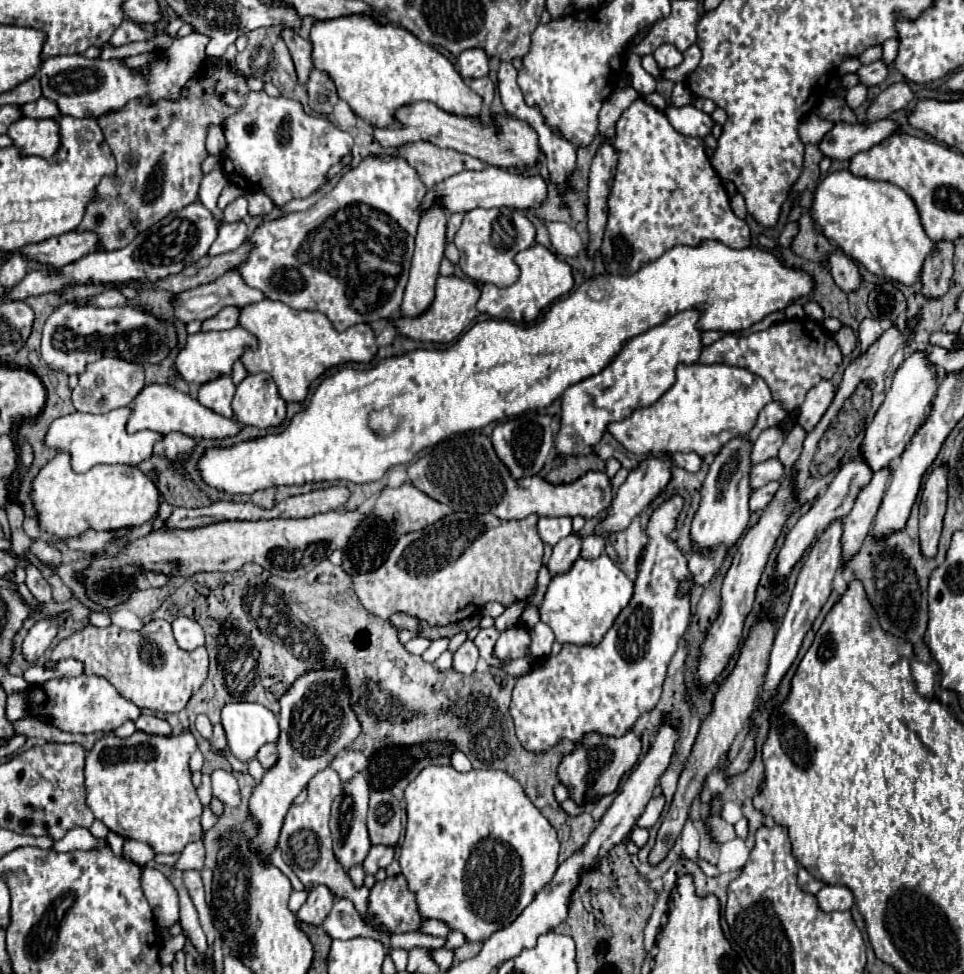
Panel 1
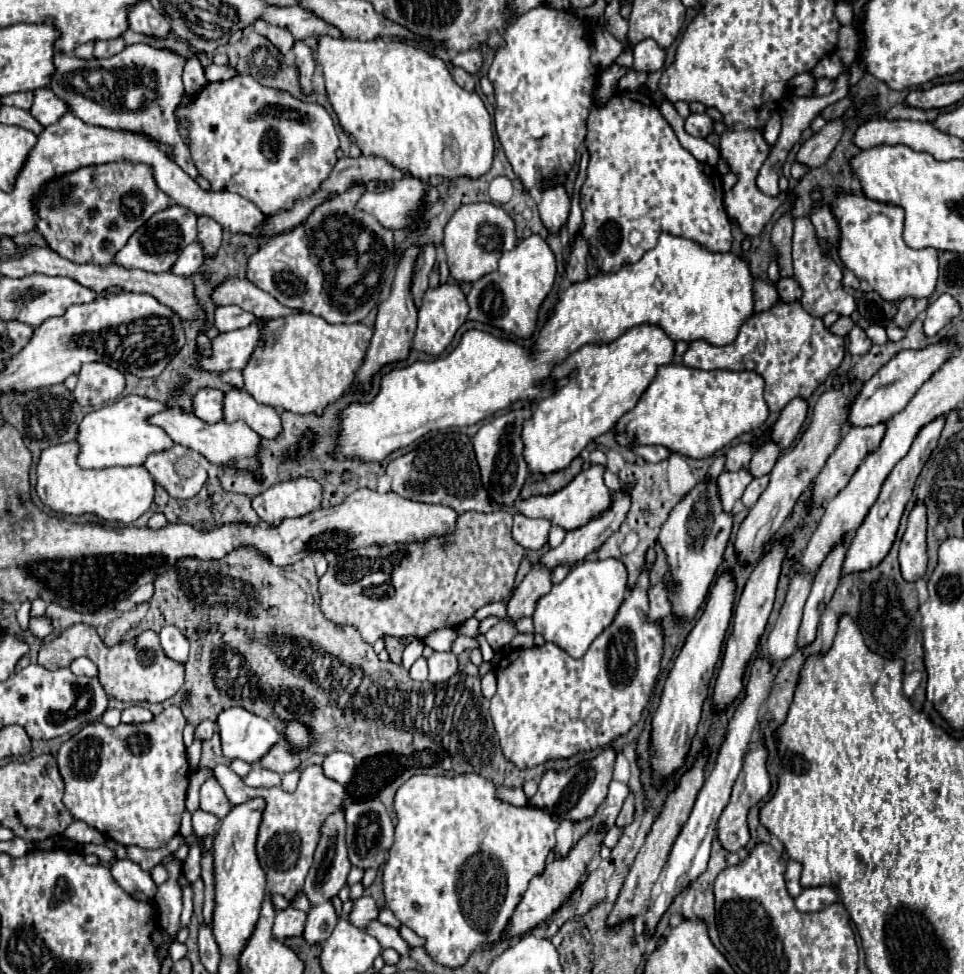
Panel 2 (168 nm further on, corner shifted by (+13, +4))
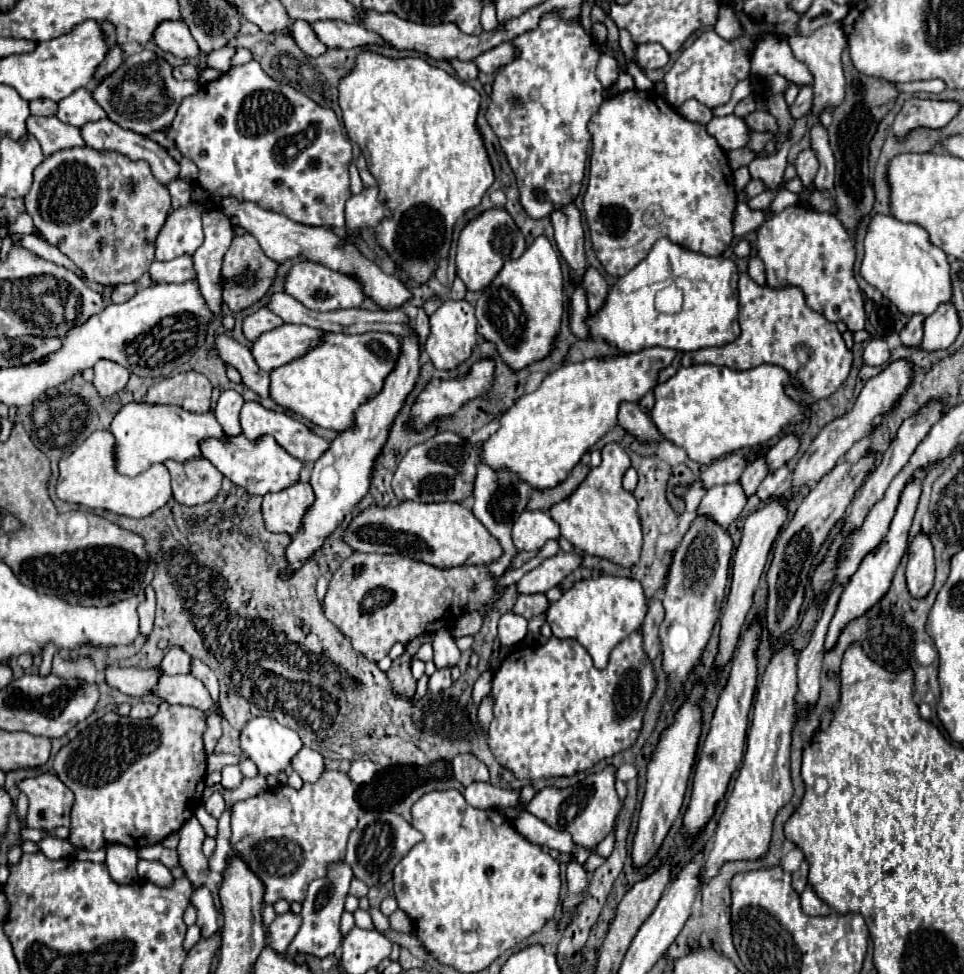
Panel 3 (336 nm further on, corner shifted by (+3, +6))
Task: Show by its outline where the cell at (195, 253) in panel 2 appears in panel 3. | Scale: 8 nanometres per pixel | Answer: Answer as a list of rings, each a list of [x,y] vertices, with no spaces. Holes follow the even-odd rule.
[[[179,256],[179,258],[169,260],[169,262],[155,260],[147,274],[151,278],[151,284],[187,282],[187,280],[195,278],[195,270],[191,268],[191,256]]]

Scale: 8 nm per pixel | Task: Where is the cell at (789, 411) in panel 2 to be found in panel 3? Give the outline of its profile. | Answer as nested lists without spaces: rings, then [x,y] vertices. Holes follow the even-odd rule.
[[[785,436],[783,440],[779,440],[767,454],[765,454],[765,462],[769,472],[775,472],[777,468],[781,468],[783,464],[787,464],[799,450],[799,440],[795,436]]]

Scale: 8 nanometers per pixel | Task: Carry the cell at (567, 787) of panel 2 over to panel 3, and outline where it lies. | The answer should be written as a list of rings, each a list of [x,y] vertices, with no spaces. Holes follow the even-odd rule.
[[[607,766],[599,774],[589,774],[577,786],[555,790],[543,788],[535,798],[525,806],[525,810],[555,830],[565,830],[571,834],[573,844],[579,848],[593,848],[599,844],[615,826],[615,818],[621,810],[621,800],[615,794],[615,768]]]

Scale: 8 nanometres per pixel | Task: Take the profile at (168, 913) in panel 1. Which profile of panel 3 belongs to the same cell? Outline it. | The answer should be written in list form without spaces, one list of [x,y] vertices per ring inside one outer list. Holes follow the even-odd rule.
[[[109,844],[105,848],[107,858],[105,866],[109,868],[109,876],[119,884],[137,882],[137,850],[123,844]]]

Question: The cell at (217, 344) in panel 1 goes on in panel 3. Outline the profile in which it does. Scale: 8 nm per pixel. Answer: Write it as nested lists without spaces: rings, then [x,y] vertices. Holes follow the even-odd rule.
[[[283,324],[275,328],[275,332],[265,332],[259,336],[259,340],[253,344],[253,356],[259,364],[259,368],[271,372],[279,366],[285,366],[313,348],[321,346],[327,332],[309,328],[309,326],[295,326],[295,324]]]

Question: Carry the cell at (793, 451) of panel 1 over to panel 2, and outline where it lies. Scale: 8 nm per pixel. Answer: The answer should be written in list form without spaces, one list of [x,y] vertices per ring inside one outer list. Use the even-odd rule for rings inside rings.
[[[773,440],[765,442],[761,448],[757,448],[757,452],[753,454],[753,460],[749,464],[749,470],[753,476],[763,476],[763,474],[769,474],[771,468],[775,466],[777,458],[781,454],[781,448],[779,444],[775,444]]]

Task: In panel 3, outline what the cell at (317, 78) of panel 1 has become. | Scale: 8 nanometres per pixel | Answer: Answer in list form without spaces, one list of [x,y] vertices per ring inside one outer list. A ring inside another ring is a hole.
[[[293,20],[293,26],[291,26],[291,36],[293,40],[297,42],[297,46],[307,54],[307,56],[321,56],[325,54],[327,46],[317,38],[317,34],[313,32],[311,24],[305,22],[305,20]]]

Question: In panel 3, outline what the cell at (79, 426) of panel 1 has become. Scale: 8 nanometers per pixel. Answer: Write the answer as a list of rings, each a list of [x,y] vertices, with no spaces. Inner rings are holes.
[[[127,404],[117,412],[117,416],[111,422],[109,432],[115,436],[115,458],[117,458],[117,470],[127,476],[137,476],[145,472],[149,466],[175,460],[175,462],[187,462],[201,456],[199,444],[207,438],[217,438],[221,442],[227,442],[227,434],[223,432],[221,424],[215,420],[213,410],[205,414],[187,412],[183,408],[175,406],[155,406],[155,404]]]

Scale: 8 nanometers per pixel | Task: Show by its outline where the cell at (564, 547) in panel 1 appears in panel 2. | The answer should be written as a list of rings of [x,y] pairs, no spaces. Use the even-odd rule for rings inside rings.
[[[533,564],[531,572],[523,578],[523,582],[517,586],[513,598],[507,604],[507,614],[513,620],[519,620],[523,616],[533,614],[533,606],[541,594],[547,594],[551,590],[551,570],[543,564]]]

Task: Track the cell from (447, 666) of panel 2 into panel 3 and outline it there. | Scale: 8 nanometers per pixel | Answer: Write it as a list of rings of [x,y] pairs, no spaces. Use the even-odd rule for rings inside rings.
[[[443,668],[443,670],[437,670],[437,672],[429,678],[429,682],[427,682],[427,692],[429,692],[429,694],[439,694],[439,692],[447,690],[451,684],[453,684],[453,680],[451,680],[451,668]]]

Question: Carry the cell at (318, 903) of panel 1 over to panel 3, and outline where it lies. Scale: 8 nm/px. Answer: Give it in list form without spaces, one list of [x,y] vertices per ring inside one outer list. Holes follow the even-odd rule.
[[[287,912],[281,914],[273,920],[273,924],[267,928],[267,938],[269,938],[269,946],[277,952],[277,954],[285,954],[287,946],[291,944],[291,940],[295,938],[295,932],[299,930],[299,914]]]

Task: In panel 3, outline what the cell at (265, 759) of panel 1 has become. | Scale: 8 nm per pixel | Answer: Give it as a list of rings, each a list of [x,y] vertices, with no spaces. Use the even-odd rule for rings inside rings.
[[[303,748],[299,756],[295,756],[291,766],[303,778],[303,782],[317,782],[319,776],[325,772],[323,756],[311,748]]]

